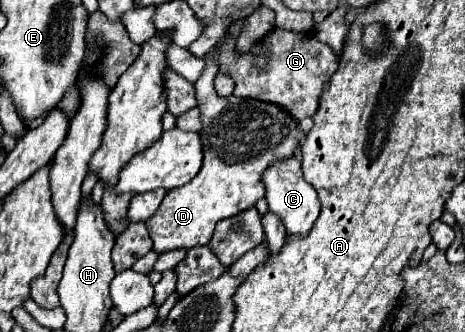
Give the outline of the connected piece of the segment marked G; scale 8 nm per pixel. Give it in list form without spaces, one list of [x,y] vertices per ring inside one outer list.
[[[236,20],[234,26],[230,28],[232,38],[226,40],[220,48],[214,48],[206,56],[206,58],[216,56],[220,60],[220,70],[228,72],[234,78],[234,82],[236,82],[234,96],[254,98],[254,100],[276,104],[284,112],[288,112],[296,122],[312,116],[316,112],[318,96],[322,94],[322,88],[326,86],[328,76],[336,72],[338,56],[334,54],[334,50],[328,44],[322,44],[310,32],[288,32],[288,30],[274,28],[264,38],[264,44],[270,50],[270,66],[268,66],[268,70],[258,70],[258,68],[254,68],[254,64],[250,60],[250,52],[238,54],[234,50],[234,42],[236,42],[236,36],[238,36],[242,24],[244,24],[244,20]]]

